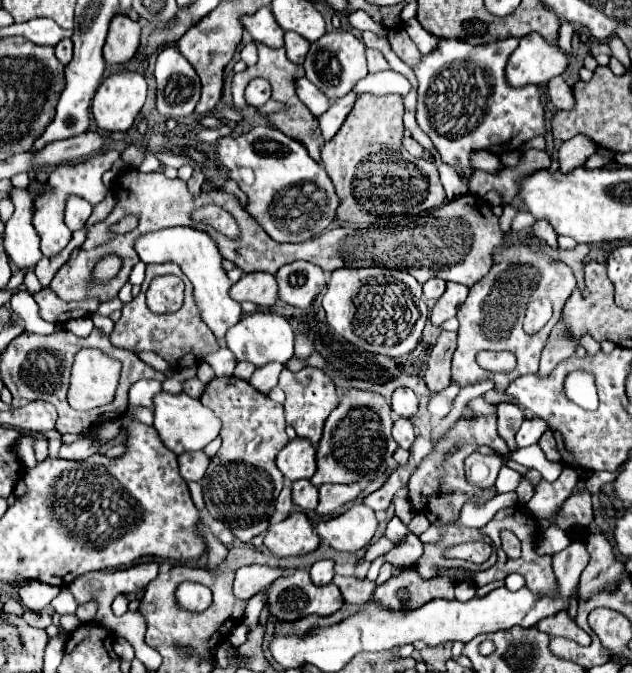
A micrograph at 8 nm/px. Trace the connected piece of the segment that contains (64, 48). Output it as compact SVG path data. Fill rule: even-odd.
M71 39L59 41L59 43L55 45L55 55L57 55L57 59L59 59L63 65L67 65L67 63L73 59L73 41L71 41Z

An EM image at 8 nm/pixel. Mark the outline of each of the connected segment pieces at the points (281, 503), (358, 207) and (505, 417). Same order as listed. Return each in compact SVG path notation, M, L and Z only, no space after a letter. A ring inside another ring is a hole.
M285 483L279 499L277 499L277 511L289 513L293 509L293 499L291 499L291 483Z
M361 95L349 113L347 121L343 123L343 129L325 143L321 157L323 167L329 173L335 191L341 199L341 205L337 209L337 219L353 225L367 225L373 223L379 217L395 217L395 215L421 215L425 211L437 209L445 203L445 191L439 181L437 167L431 161L413 159L407 161L401 157L401 137L403 137L403 97L401 95Z
M503 403L501 407L497 407L497 415L499 415L499 427L497 433L505 439L505 443L509 445L511 451L517 451L517 443L513 441L517 429L521 427L525 415L521 413L521 409L517 409L517 405L511 403Z

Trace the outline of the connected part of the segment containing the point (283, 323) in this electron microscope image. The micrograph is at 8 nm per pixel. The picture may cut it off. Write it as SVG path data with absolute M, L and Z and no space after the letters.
M257 311L257 313L241 317L241 321L229 329L229 333L225 335L225 341L227 341L227 347L233 351L237 363L249 361L255 367L263 367L271 361L279 361L285 365L295 351L295 337L293 337L293 329L289 321L275 313Z

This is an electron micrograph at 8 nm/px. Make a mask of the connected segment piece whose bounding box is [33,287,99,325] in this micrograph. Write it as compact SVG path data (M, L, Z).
M49 287L35 293L33 297L37 299L37 305L39 305L39 317L43 321L49 321L49 323L55 323L55 325L63 325L69 319L93 315L99 307L99 301L93 301L89 297L85 301L67 303L67 301L59 299Z

